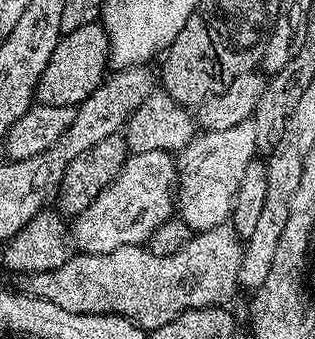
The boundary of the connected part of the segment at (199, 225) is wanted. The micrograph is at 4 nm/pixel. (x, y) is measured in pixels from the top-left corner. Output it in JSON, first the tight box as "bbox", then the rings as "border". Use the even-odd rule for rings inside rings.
{"bbox":[175,119,257,233],"border":[[[248,119],[231,129],[194,134],[191,142],[176,156],[175,211],[193,233],[210,231],[230,222],[239,181],[243,181],[243,172],[257,154],[255,125]]]}

